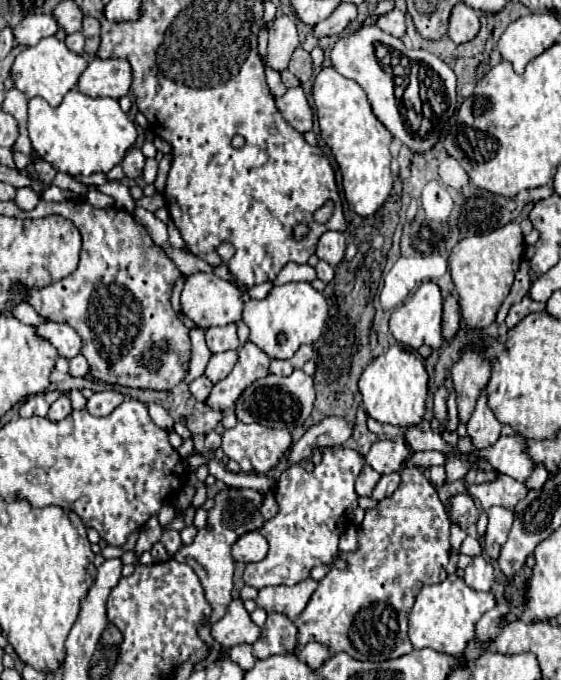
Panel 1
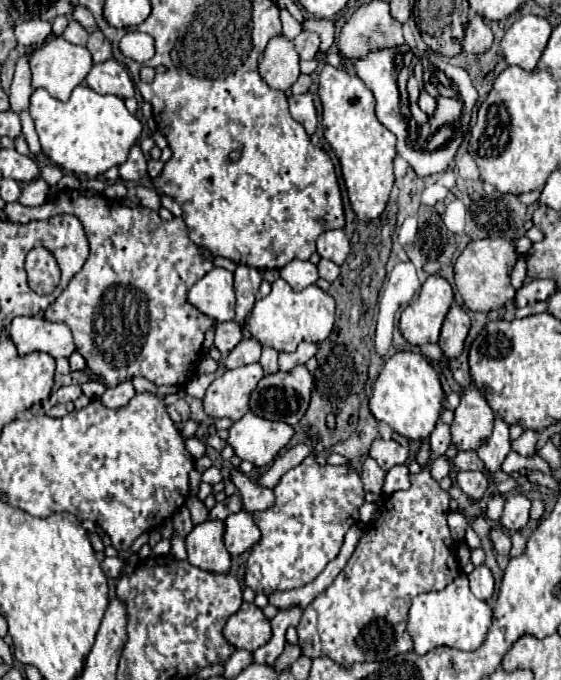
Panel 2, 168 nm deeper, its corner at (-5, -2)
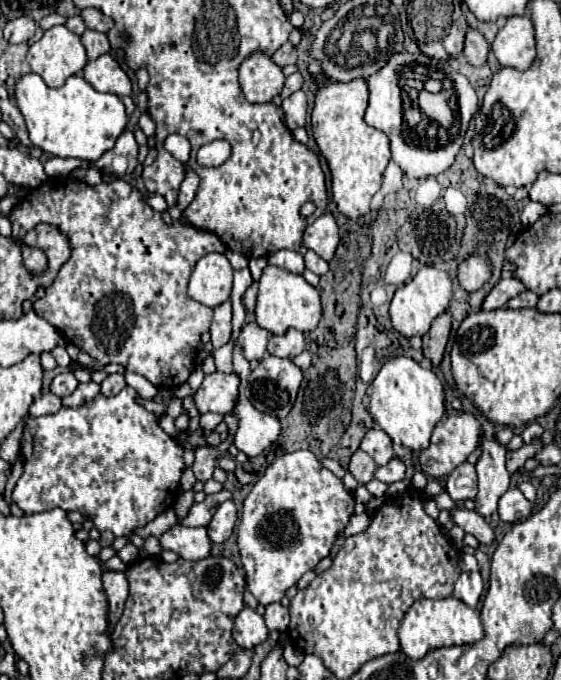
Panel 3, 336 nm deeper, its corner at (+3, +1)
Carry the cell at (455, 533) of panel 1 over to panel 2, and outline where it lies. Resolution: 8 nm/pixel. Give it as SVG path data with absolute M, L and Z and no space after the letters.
M450 511L450 513L448 513L448 527L450 527L450 531L452 531L452 539L454 539L454 541L460 541L460 539L464 539L464 531L466 531L468 523L466 523L466 519L462 517L460 511Z

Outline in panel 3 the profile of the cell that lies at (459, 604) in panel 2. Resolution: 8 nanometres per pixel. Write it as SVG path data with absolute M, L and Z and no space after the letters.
M448 596L448 598L438 598L438 600L428 600L428 598L418 598L406 616L400 622L398 628L398 638L400 638L400 650L408 658L422 658L428 650L442 648L442 646L462 646L462 644L474 644L482 640L484 628L480 622L480 616L474 608L464 604L462 600Z

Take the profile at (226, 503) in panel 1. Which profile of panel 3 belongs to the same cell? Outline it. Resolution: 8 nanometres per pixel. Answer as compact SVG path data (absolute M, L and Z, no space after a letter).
M174 524L160 536L160 546L164 550L176 552L184 560L202 560L210 556L212 540L206 528L188 528L182 524Z

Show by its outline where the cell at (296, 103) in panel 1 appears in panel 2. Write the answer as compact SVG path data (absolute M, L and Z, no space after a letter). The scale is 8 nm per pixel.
M310 93L292 95L288 101L290 101L290 115L292 115L292 119L298 121L306 129L308 135L312 135L316 131L316 123L318 123L312 95Z

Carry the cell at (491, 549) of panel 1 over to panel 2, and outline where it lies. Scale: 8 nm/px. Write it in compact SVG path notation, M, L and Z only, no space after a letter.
M522 493L510 495L506 499L506 507L504 507L500 525L506 531L518 531L518 529L526 527L528 519L530 519L530 499Z

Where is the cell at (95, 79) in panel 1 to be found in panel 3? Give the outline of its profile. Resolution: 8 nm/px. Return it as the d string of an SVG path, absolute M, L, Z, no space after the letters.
M110 54L90 60L82 70L82 78L90 82L98 92L110 92L120 98L132 94L130 78Z

